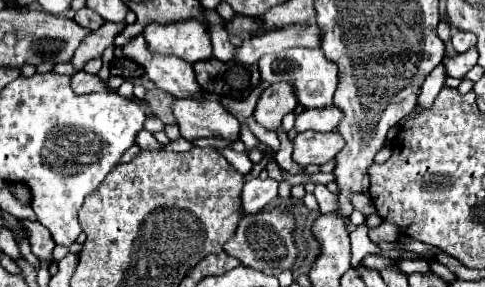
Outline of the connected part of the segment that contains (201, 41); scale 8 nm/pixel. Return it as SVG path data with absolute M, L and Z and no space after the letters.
M185 19L167 25L151 23L143 31L143 37L155 53L175 55L187 63L211 59L209 31L197 19Z

